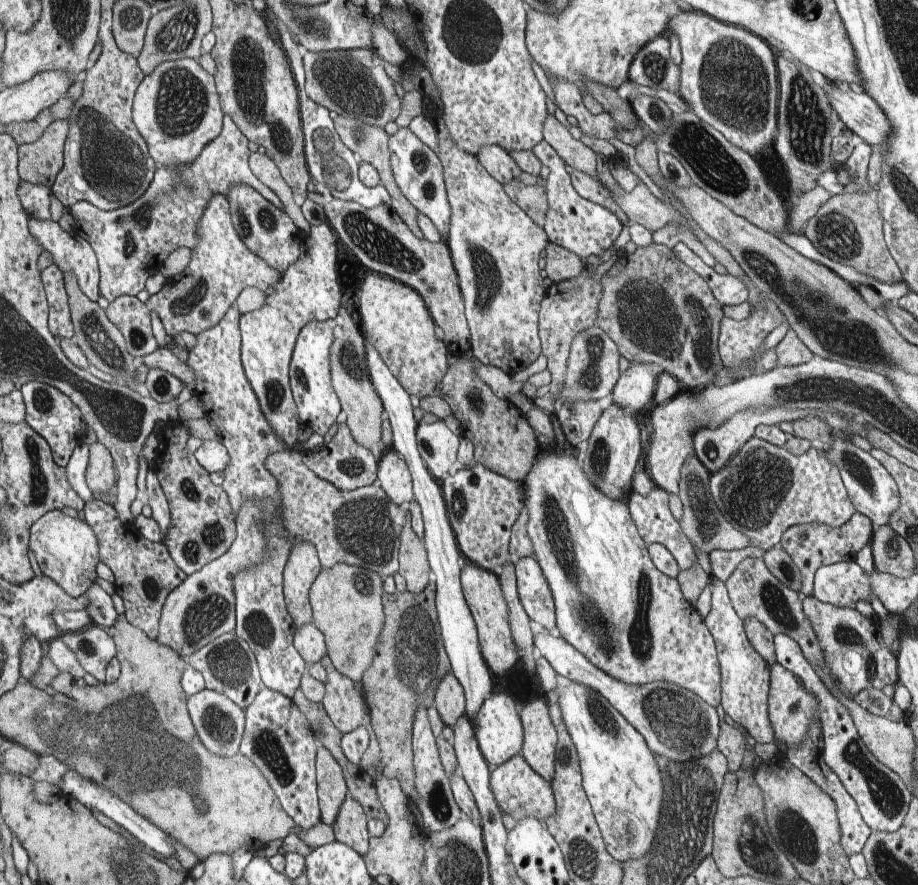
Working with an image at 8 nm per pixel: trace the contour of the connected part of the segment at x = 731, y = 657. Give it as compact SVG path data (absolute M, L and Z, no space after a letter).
M712 578L714 591L712 593L712 610L704 618L716 647L720 650L722 671L722 708L734 722L738 722L747 734L756 742L766 744L774 742L772 722L768 718L768 689L770 682L770 664L750 644L745 631L744 621L729 599L728 586L718 578Z

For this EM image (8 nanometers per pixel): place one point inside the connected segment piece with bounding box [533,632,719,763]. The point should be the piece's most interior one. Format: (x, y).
(678, 725)

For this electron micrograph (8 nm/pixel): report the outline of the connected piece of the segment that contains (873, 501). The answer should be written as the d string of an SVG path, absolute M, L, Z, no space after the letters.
M836 439L832 446L822 447L825 447L825 457L838 467L854 508L868 516L872 525L879 527L888 524L893 512L899 507L900 497L896 481L886 467L874 455L856 447L848 439Z

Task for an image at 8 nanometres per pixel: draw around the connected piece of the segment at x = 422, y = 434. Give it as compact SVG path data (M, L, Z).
M443 419L417 426L417 449L434 478L448 474L456 462L460 438L446 426Z

